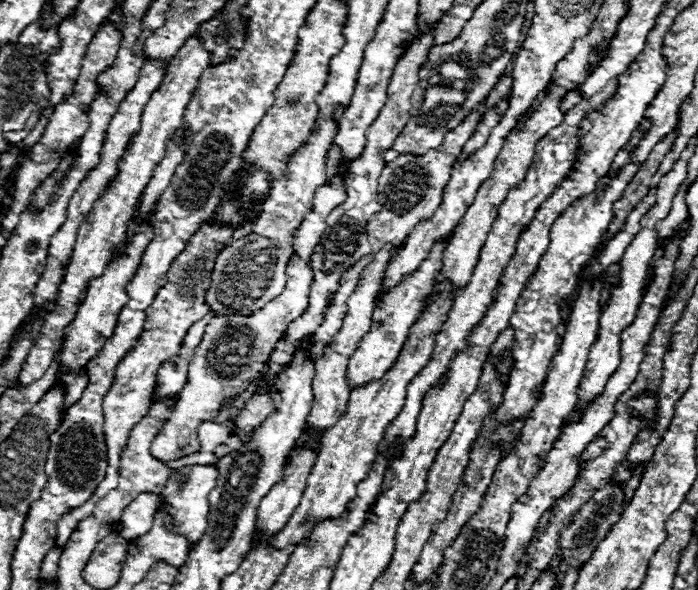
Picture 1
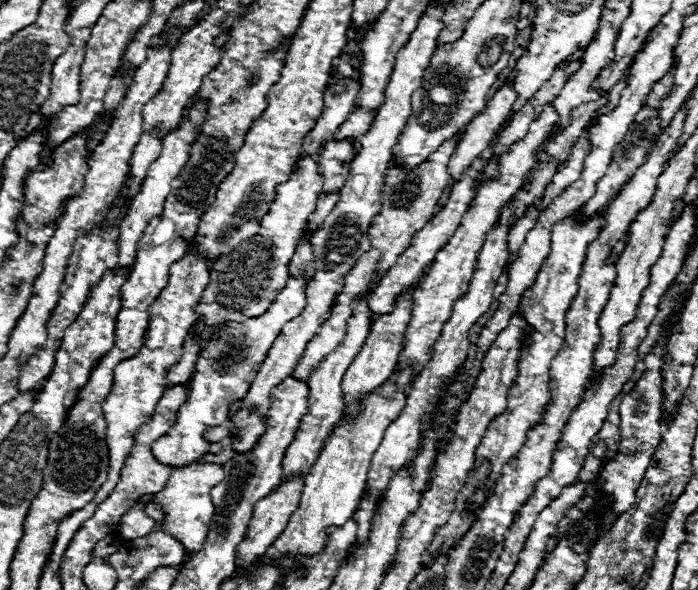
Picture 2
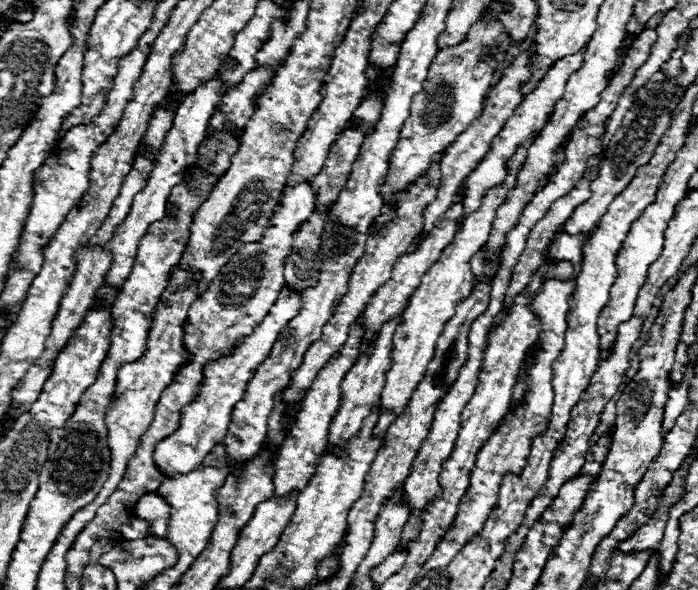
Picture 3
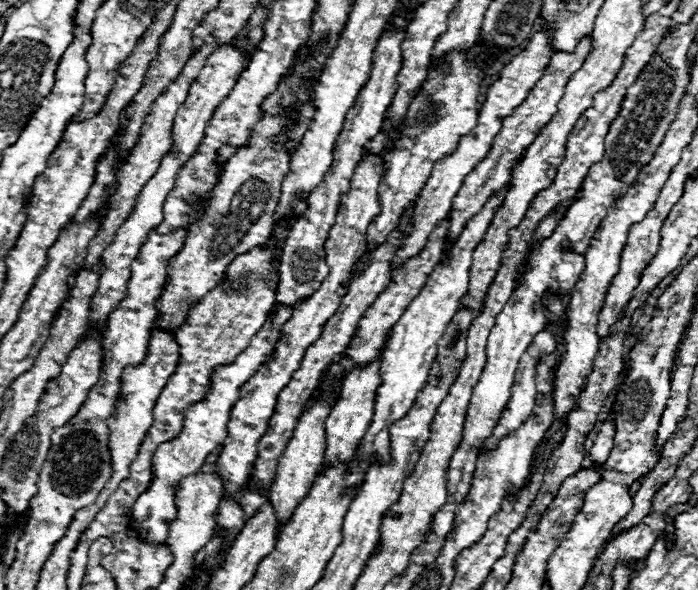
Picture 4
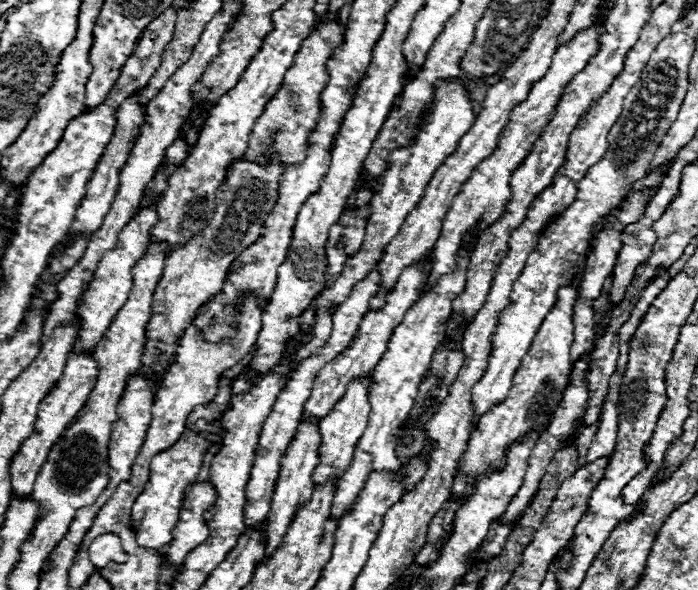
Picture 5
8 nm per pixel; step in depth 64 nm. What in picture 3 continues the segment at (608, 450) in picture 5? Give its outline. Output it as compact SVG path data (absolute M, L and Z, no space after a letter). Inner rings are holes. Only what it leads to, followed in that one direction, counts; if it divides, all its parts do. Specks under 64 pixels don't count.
M602 436L602 438L590 448L590 452L592 452L592 456L594 456L596 462L604 462L608 450L610 450L610 436Z

